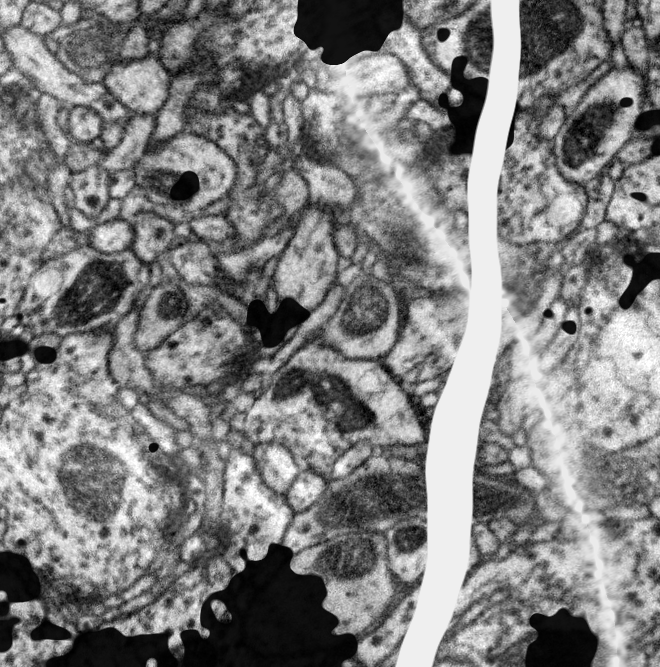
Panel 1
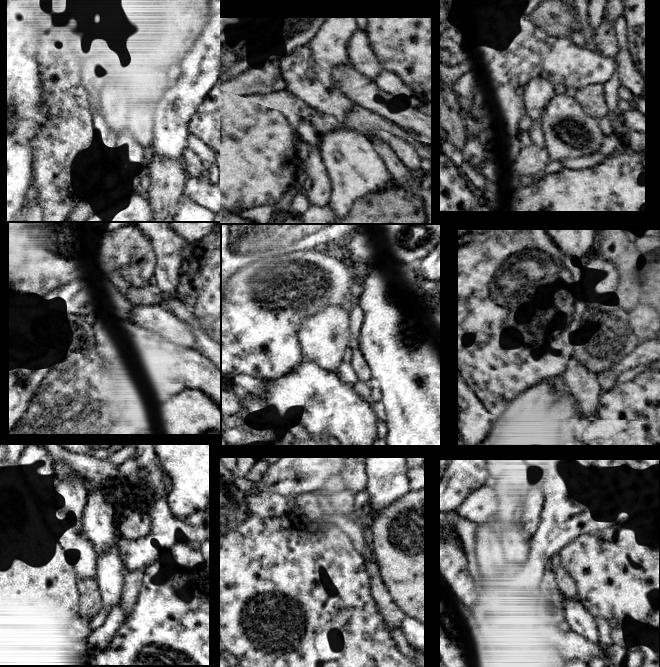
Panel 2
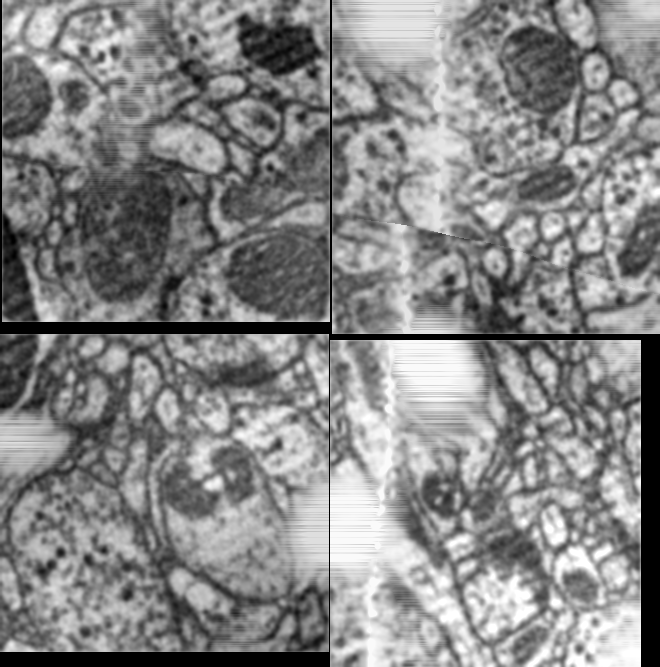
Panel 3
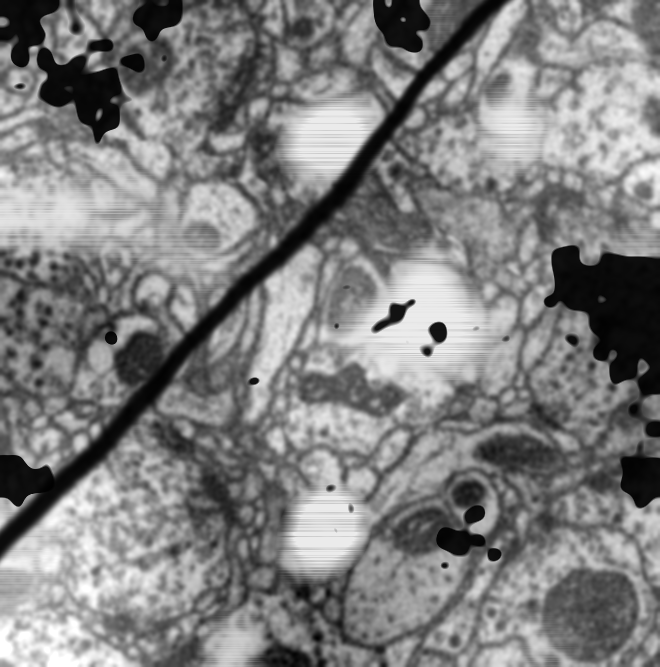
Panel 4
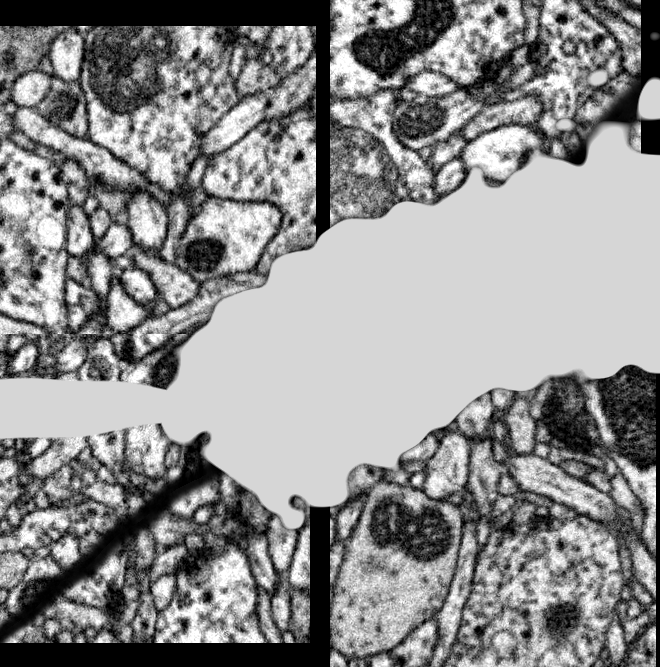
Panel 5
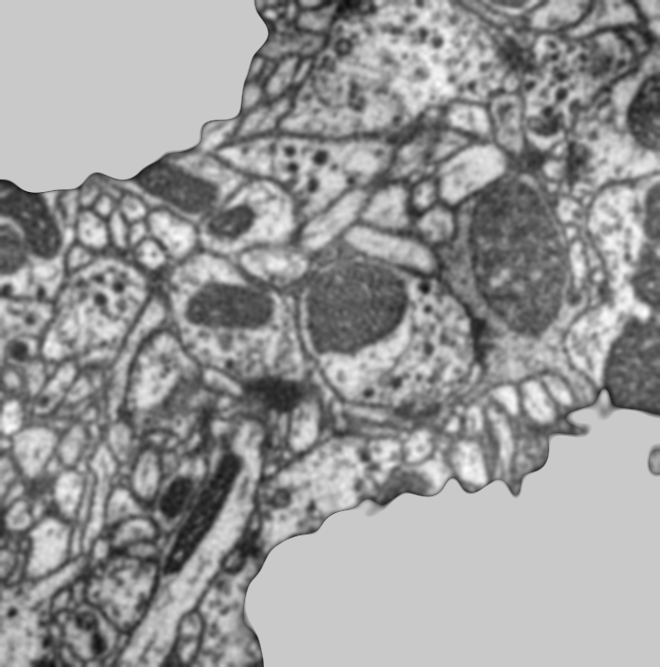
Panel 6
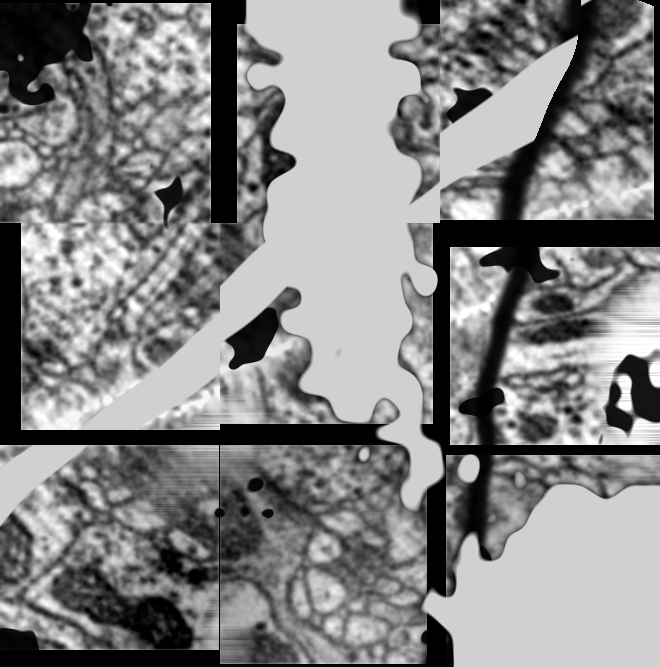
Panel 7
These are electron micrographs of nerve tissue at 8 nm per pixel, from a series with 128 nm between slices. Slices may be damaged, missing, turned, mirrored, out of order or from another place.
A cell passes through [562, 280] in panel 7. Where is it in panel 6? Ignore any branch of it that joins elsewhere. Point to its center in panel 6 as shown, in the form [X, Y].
[147, 476]

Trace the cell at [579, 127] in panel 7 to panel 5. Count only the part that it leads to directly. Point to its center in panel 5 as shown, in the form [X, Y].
[65, 449]

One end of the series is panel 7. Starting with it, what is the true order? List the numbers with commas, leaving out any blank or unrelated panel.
7, 6, 3, 5, 2, 4, 1

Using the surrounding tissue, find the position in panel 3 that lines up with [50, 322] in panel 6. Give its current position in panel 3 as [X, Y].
[591, 329]

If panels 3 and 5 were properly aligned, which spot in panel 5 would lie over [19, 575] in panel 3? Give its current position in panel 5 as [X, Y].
[607, 607]

